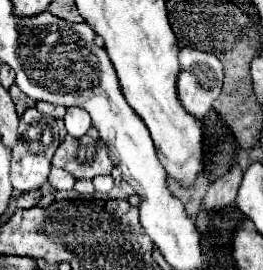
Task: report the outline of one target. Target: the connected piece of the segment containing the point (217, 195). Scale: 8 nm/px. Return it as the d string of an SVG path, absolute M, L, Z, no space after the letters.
M233 165L227 175L217 179L209 187L209 191L203 199L203 207L197 215L197 229L201 235L207 235L207 217L209 217L207 213L209 211L221 209L227 205L235 205L235 197L237 197L237 189L241 185L241 179L243 179L243 169L239 165Z

